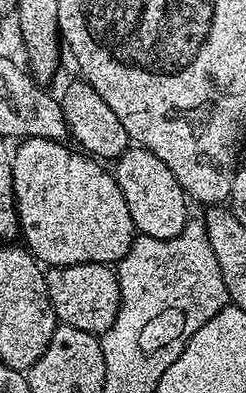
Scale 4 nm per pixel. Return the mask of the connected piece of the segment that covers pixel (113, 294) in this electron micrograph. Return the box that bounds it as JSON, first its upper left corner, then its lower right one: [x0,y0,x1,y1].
[46,262,121,336]

